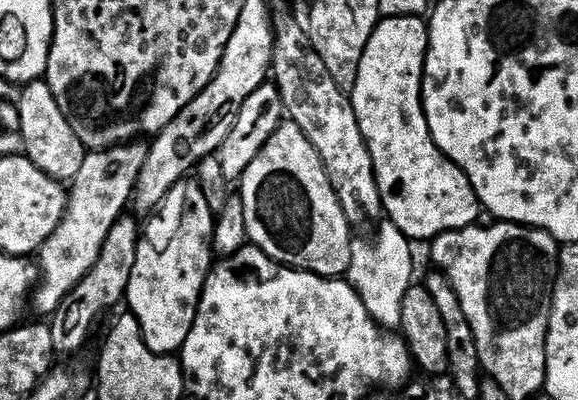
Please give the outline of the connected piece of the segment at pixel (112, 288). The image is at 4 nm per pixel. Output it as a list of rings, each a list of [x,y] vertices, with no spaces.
[[[123,216],[116,220],[116,224],[112,224],[112,232],[108,232],[108,240],[104,240],[104,248],[100,250],[92,272],[88,272],[88,276],[84,276],[84,280],[76,284],[62,307],[52,315],[49,328],[55,355],[80,353],[90,338],[90,329],[117,302],[121,303],[125,299],[128,280],[132,280],[132,268],[136,268],[136,252],[140,241],[140,222],[138,226],[137,221],[139,222],[137,217]]]

